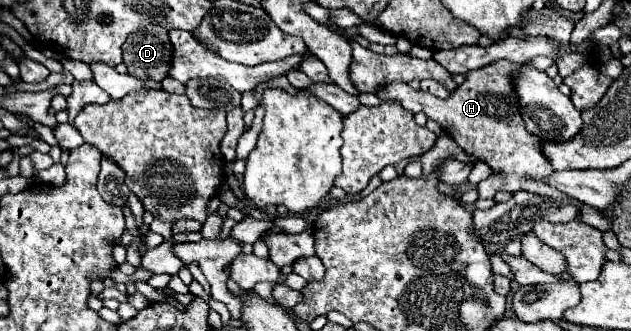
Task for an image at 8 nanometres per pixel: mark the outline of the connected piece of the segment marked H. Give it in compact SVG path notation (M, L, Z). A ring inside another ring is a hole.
M496 61L494 65L486 65L482 69L470 71L466 75L466 81L448 99L438 99L430 93L416 91L410 85L398 83L398 81L384 85L380 91L376 91L376 95L382 101L398 101L404 109L412 113L424 111L430 119L438 121L444 127L444 131L452 139L456 139L456 143L468 155L474 155L480 161L488 161L492 169L506 173L506 177L488 177L488 181L480 181L478 185L480 199L492 199L498 191L514 193L518 189L526 189L544 197L558 197L558 201L576 203L578 209L582 211L580 219L584 223L600 231L608 231L610 221L606 221L606 217L598 213L594 207L582 205L570 199L568 195L558 193L558 189L550 189L548 185L542 185L542 177L546 177L546 173L552 173L552 171L550 171L550 163L542 157L540 139L524 129L524 121L516 105L516 95L512 89L512 73L516 73L520 67L522 65L514 65L510 61ZM526 177L530 177L530 181L526 181Z

